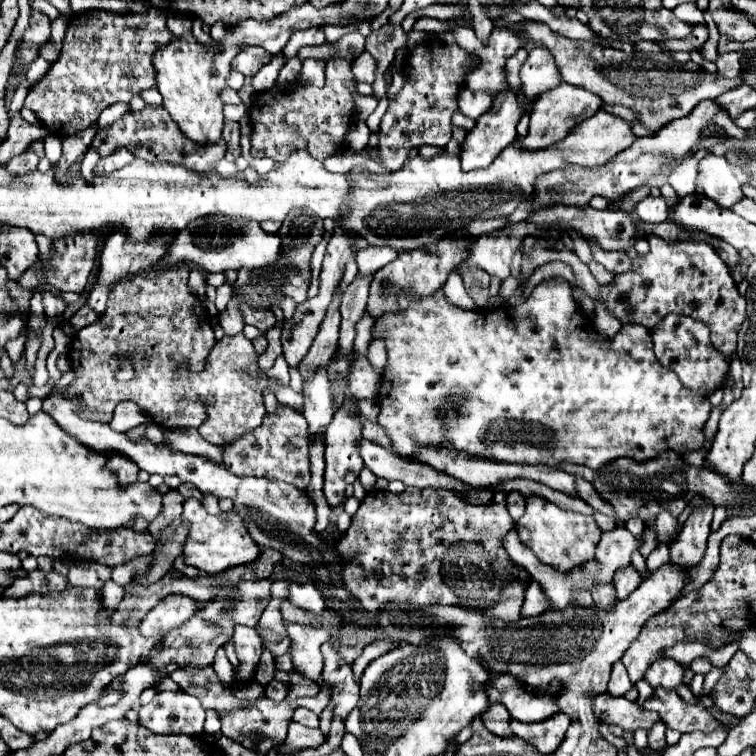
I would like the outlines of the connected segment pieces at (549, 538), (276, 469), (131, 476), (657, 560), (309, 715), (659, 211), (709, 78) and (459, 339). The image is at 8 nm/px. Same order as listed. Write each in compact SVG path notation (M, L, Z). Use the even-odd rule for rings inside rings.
M529 497L525 505L523 517L515 523L515 531L523 545L527 545L541 563L551 565L559 571L569 571L587 559L593 559L595 545L601 537L601 529L595 525L593 519L585 515L575 515L569 511L561 511L555 503L547 501L545 497Z
M281 405L279 411L267 415L261 427L239 437L225 447L225 465L233 467L239 475L257 475L267 479L279 479L299 489L307 489L309 483L309 437L303 415L297 415L291 407Z
M123 455L107 457L105 467L107 467L107 471L111 471L117 477L121 487L127 487L127 485L137 481L139 467L135 467L135 463L131 463L131 459L123 459Z
M657 547L657 549L647 557L647 569L649 569L649 571L657 571L657 569L663 567L665 563L669 563L669 549L667 549L667 547Z
M305 707L295 709L295 713L293 713L293 721L301 723L301 725L307 725L307 727L319 727L319 716L315 715L313 711L305 709Z
M647 195L645 199L641 199L637 205L637 215L647 223L655 223L655 221L663 221L665 219L665 211L667 211L667 205L663 201L663 197L653 197L653 195Z
M519 21L519 23L513 23L513 27L525 37L525 39L529 39L529 41L533 41L535 45L541 45L541 47L545 47L551 55L553 55L553 59L555 59L555 63L557 63L557 67L559 67L559 71L561 71L561 75L563 75L563 81L565 83L571 83L571 85L577 85L577 87L583 87L583 89L587 89L587 91L591 91L591 93L595 93L595 95L599 95L605 103L601 105L601 109L605 109L605 111L611 111L611 113L617 113L617 115L623 115L623 119L625 119L625 113L629 111L629 107L631 109L635 109L635 111L639 111L641 113L641 123L647 127L647 129L651 133L656 133L659 131L659 127L664 127L665 123L669 123L671 119L677 119L677 117L683 117L683 115L687 115L689 113L689 109L693 109L699 101L703 101L703 99L715 99L715 97L719 97L721 93L725 93L725 91L729 91L729 89L733 89L733 87L737 87L739 83L741 83L741 77L737 77L737 79L725 79L725 77L715 77L715 75L709 75L709 73L705 73L705 71L701 71L701 67L683 67L683 63L679 63L679 61L673 61L669 55L665 55L665 53L643 53L643 51L639 51L639 53L635 53L635 55L627 55L625 51L617 51L617 49L611 49L611 47L603 47L603 45L597 45L597 43L591 43L591 41L575 41L575 39L567 39L567 37L561 37L561 35L557 35L557 33L553 33L551 29L549 29L549 25L547 23L539 23L539 21Z
M561 277L541 281L519 307L491 309L491 313L484 313L482 310L457 309L455 305L449 305L445 301L443 293L435 293L433 297L427 297L427 299L399 299L399 305L403 307L401 313L383 315L383 319L379 319L379 323L375 323L373 327L373 337L385 339L387 357L389 357L383 371L381 389L377 395L379 397L377 401L381 407L377 423L385 429L393 449L399 455L413 455L423 445L425 447L443 445L443 447L455 447L457 451L465 451L475 459L489 459L497 463L545 465L549 469L561 469L563 463L577 463L577 465L587 465L593 471L599 471L605 463L615 461L619 457L627 457L637 463L643 463L643 461L655 459L661 451L667 451L667 449L673 449L675 453L683 455L687 451L701 449L705 443L701 427L709 419L709 413L711 413L709 399L699 399L699 395L691 395L691 391L687 391L679 383L673 371L659 365L653 353L651 335L643 325L623 325L621 331L613 339L601 337L591 329L577 327L573 331L573 311L579 311L579 307L573 299L571 285Z

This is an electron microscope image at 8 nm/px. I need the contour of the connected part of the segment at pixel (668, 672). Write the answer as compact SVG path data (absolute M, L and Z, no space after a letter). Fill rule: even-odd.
M657 659L645 673L645 679L651 687L665 687L665 689L677 689L683 685L683 667L675 663L673 659Z

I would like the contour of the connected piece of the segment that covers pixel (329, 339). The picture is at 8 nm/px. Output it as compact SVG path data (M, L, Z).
M339 293L333 295L333 301L327 307L327 315L321 323L321 329L309 349L309 353L305 355L305 359L299 363L299 373L303 379L303 385L307 385L307 381L311 381L313 377L313 369L325 367L325 363L331 359L333 351L337 349L337 339L339 339L339 305L341 305L341 297Z

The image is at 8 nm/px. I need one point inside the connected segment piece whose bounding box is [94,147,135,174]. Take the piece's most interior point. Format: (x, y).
(123, 156)

